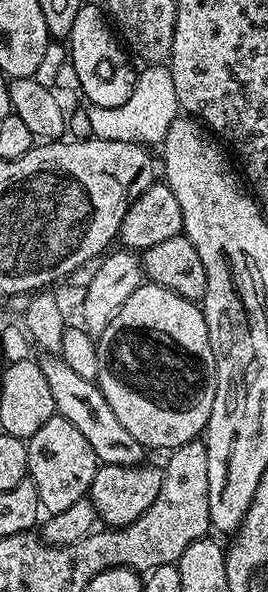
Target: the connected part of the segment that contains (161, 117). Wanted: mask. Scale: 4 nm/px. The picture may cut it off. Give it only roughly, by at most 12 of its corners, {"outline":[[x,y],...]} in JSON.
{"outline":[[166,63],[116,108],[88,107],[96,140],[162,145],[180,115]]}

